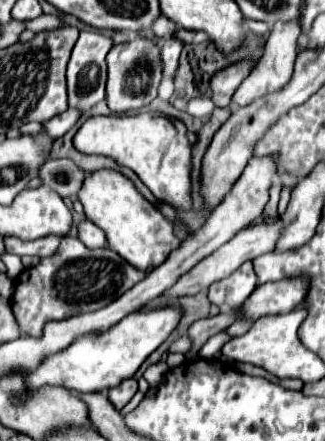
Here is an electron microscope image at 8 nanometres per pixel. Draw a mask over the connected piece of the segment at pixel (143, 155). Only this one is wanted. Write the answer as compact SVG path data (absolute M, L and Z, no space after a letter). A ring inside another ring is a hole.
M143 112L137 116L91 116L77 130L73 146L83 154L103 154L117 160L117 164L131 168L139 180L161 202L171 204L177 210L189 212L193 208L191 198L191 142L187 140L187 128L181 120L173 120L155 112Z

